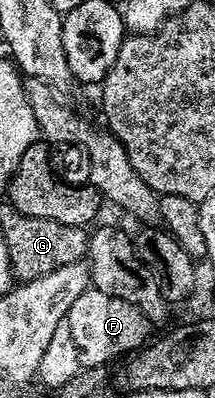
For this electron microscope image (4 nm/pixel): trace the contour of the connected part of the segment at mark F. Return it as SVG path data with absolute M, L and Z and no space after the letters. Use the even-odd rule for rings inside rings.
M87 289L72 301L72 309L68 309L64 321L72 333L72 341L76 341L79 360L86 367L110 365L113 359L121 360L139 350L151 338L152 324L142 310L128 305L128 301L120 301L120 297L108 297L108 293L93 289Z

